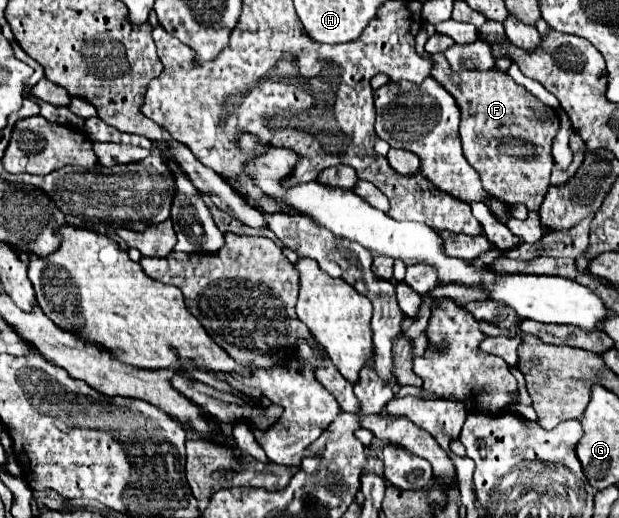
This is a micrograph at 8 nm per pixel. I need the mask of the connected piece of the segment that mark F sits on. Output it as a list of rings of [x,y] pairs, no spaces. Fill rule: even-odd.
[[[443,54],[435,56],[435,72],[431,72],[431,76],[435,80],[439,80],[439,84],[443,84],[451,96],[455,96],[459,110],[461,110],[461,126],[459,126],[459,134],[461,134],[461,142],[463,142],[463,154],[467,158],[467,162],[479,172],[483,188],[487,192],[491,192],[491,196],[505,200],[509,204],[525,204],[529,210],[539,212],[539,206],[543,202],[543,196],[549,188],[549,176],[553,170],[553,156],[551,156],[551,144],[555,134],[559,132],[559,118],[557,112],[551,110],[549,106],[541,104],[535,96],[531,96],[523,86],[517,86],[511,76],[507,72],[501,72],[497,68],[489,68],[489,70],[463,70],[463,72],[455,72],[449,68],[447,60]],[[507,138],[517,138],[521,142],[527,144],[527,148],[521,148],[521,154],[515,158],[499,158],[499,140],[507,140]]]

